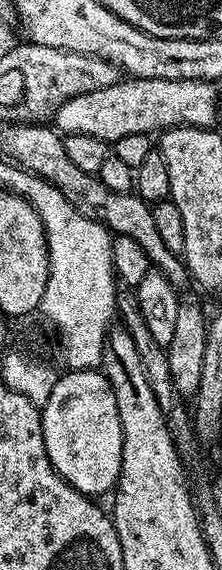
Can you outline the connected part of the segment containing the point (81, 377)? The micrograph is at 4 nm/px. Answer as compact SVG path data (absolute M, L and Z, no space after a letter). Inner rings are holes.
M99 369L68 370L57 377L50 400L42 407L42 436L50 464L78 492L89 496L104 494L115 487L122 468L122 420L118 420L118 404L108 379Z

